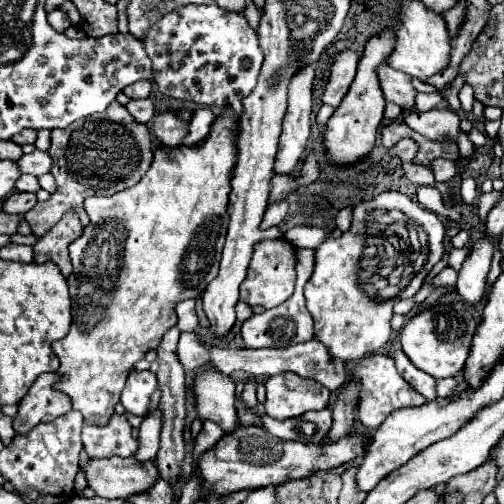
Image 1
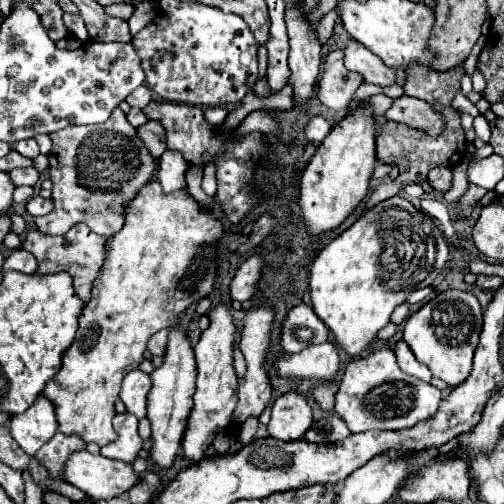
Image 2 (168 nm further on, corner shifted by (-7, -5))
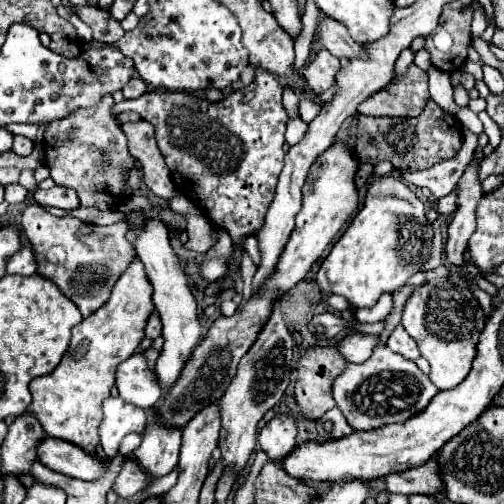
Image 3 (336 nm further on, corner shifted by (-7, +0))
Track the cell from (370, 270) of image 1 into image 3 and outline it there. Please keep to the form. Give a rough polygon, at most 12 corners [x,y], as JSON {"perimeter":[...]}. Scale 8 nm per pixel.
{"perimeter":[[406,182],[370,184],[320,292],[372,308],[422,270],[432,222]]}

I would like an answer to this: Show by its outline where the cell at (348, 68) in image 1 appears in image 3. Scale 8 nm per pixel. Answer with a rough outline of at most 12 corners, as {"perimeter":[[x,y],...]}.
{"perimeter":[[328,50],[302,68],[314,94],[336,82],[340,60]]}

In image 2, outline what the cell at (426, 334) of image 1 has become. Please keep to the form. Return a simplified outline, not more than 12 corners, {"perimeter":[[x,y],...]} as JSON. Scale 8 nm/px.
{"perimeter":[[446,289],[406,319],[404,341],[448,387],[482,331],[470,291]]}

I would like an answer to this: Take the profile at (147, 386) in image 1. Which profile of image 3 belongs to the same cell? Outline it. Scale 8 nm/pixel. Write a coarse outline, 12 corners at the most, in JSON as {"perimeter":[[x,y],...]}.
{"perimeter":[[138,352],[116,370],[126,402],[152,408],[162,390]]}

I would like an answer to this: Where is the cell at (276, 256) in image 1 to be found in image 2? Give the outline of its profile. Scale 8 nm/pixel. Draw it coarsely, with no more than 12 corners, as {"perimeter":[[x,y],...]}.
{"perimeter":[[248,257],[230,283],[232,301],[256,295],[264,261]]}

